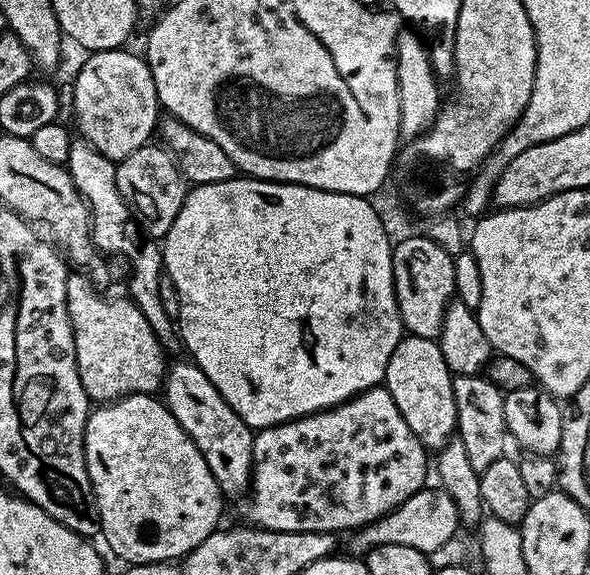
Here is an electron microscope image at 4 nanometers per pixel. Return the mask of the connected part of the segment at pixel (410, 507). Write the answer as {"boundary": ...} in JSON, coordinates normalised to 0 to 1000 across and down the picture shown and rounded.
{"boundary":[[[720,843],[714,852],[688,868],[680,880],[669,883],[658,896],[625,910],[617,917],[593,925],[588,932],[590,967],[617,970],[636,953],[653,946],[692,948],[693,953],[707,955],[722,965],[734,965],[741,955],[747,955],[761,943],[766,943],[775,917],[781,913],[778,887],[773,875],[761,864],[756,852],[736,843]]]}

